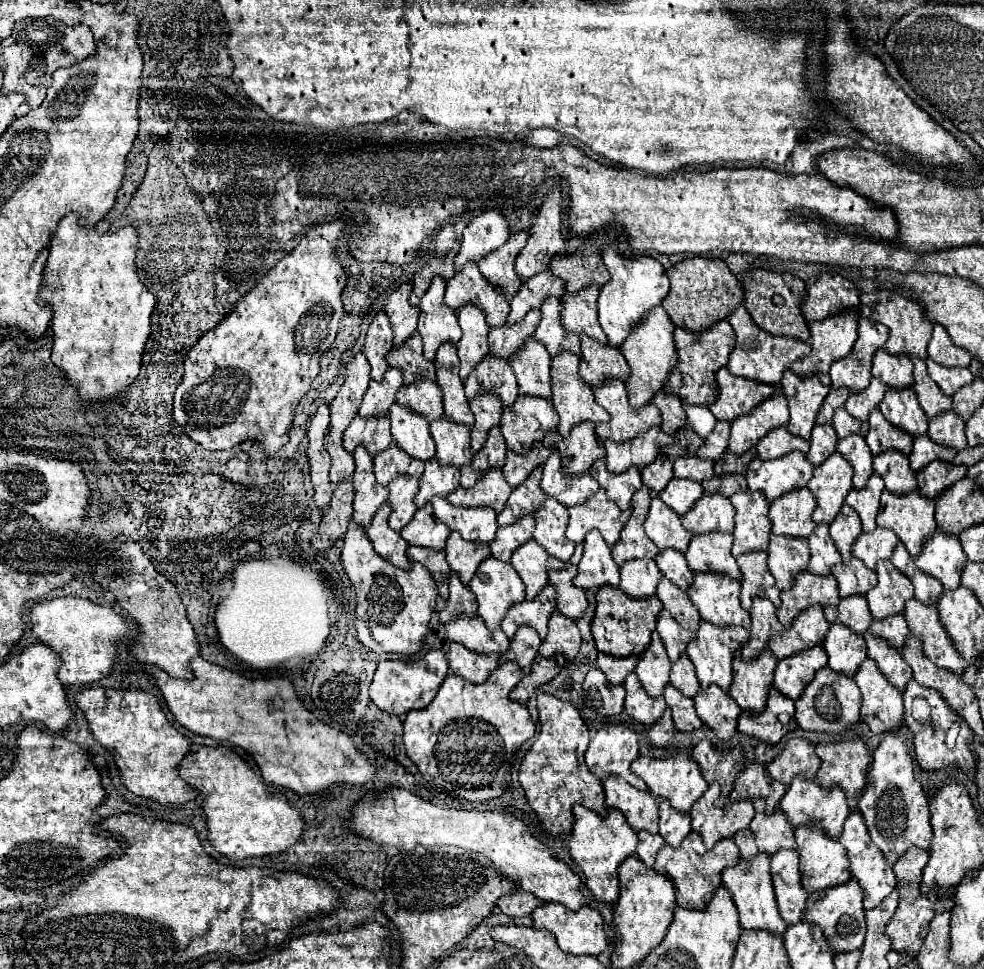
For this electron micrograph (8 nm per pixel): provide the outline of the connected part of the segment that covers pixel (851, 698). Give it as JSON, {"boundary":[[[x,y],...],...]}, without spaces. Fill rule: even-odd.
{"boundary":[[[829,667],[821,669],[815,675],[815,679],[807,685],[803,695],[795,701],[795,707],[795,719],[803,731],[841,735],[845,729],[861,721],[861,695],[855,681],[847,679],[845,675],[835,675],[835,671],[831,671]]]}

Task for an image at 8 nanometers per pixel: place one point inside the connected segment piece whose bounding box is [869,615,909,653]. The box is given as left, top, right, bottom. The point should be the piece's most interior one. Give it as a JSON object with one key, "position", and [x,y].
{"position":[894,630]}

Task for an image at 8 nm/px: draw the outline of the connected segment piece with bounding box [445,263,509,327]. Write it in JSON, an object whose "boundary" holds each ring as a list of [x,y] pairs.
{"boundary":[[[477,263],[463,267],[459,275],[447,281],[447,291],[445,291],[445,303],[453,309],[459,311],[463,305],[477,305],[489,327],[501,327],[505,325],[505,319],[509,315],[509,303],[503,299],[501,291],[495,291],[479,273]]]}

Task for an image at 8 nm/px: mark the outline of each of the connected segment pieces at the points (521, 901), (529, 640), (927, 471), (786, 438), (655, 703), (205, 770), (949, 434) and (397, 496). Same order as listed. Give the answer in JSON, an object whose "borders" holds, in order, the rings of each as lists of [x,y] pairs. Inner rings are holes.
{"borders":[[[[511,893],[511,895],[503,895],[501,899],[497,899],[497,907],[509,915],[509,917],[525,917],[529,913],[533,913],[535,907],[539,907],[541,901],[537,901],[531,893]]],[[[521,627],[515,635],[515,639],[511,641],[511,647],[509,651],[505,651],[499,659],[499,663],[505,663],[505,661],[513,661],[521,667],[521,671],[525,675],[531,673],[531,663],[539,651],[539,645],[541,645],[541,639],[537,635],[537,631],[533,627]]],[[[933,461],[925,469],[917,473],[919,481],[919,493],[927,499],[939,497],[947,487],[951,487],[955,481],[965,477],[965,467],[955,467],[953,463],[945,461]]],[[[785,427],[775,429],[773,433],[765,435],[763,441],[757,443],[757,457],[767,461],[767,459],[777,459],[787,455],[787,451],[801,451],[807,453],[809,451],[809,443],[805,439],[799,439],[795,435],[791,435]]],[[[635,673],[627,675],[623,687],[627,689],[625,713],[627,713],[633,721],[651,727],[651,725],[655,725],[655,723],[663,717],[663,711],[667,709],[665,701],[663,701],[663,699],[651,699],[651,697],[643,691],[643,687],[639,687],[639,679],[637,679]]],[[[219,745],[219,747],[199,747],[199,749],[195,749],[195,751],[189,751],[185,757],[183,757],[183,761],[179,763],[179,777],[181,779],[185,779],[191,787],[195,787],[201,795],[205,795],[205,799],[203,799],[203,811],[205,811],[205,817],[207,817],[207,829],[209,829],[209,841],[211,841],[211,845],[221,853],[221,855],[225,855],[229,861],[241,861],[241,859],[249,859],[249,857],[265,857],[265,855],[275,855],[275,853],[281,853],[281,851],[285,851],[291,843],[295,843],[297,839],[299,839],[299,835],[303,833],[303,817],[289,805],[289,801],[279,793],[271,793],[271,791],[267,791],[267,787],[265,787],[265,783],[261,781],[261,777],[249,767],[249,763],[247,761],[243,761],[235,751],[231,751],[229,747],[225,747],[225,745]]],[[[953,411],[937,415],[929,421],[929,439],[943,445],[943,447],[955,447],[957,451],[967,447],[965,439],[965,423],[955,415]]],[[[399,477],[393,479],[387,489],[389,489],[389,505],[391,505],[391,515],[389,515],[389,525],[393,531],[401,531],[415,515],[417,507],[413,503],[413,497],[417,495],[419,481],[411,477]]]]}

